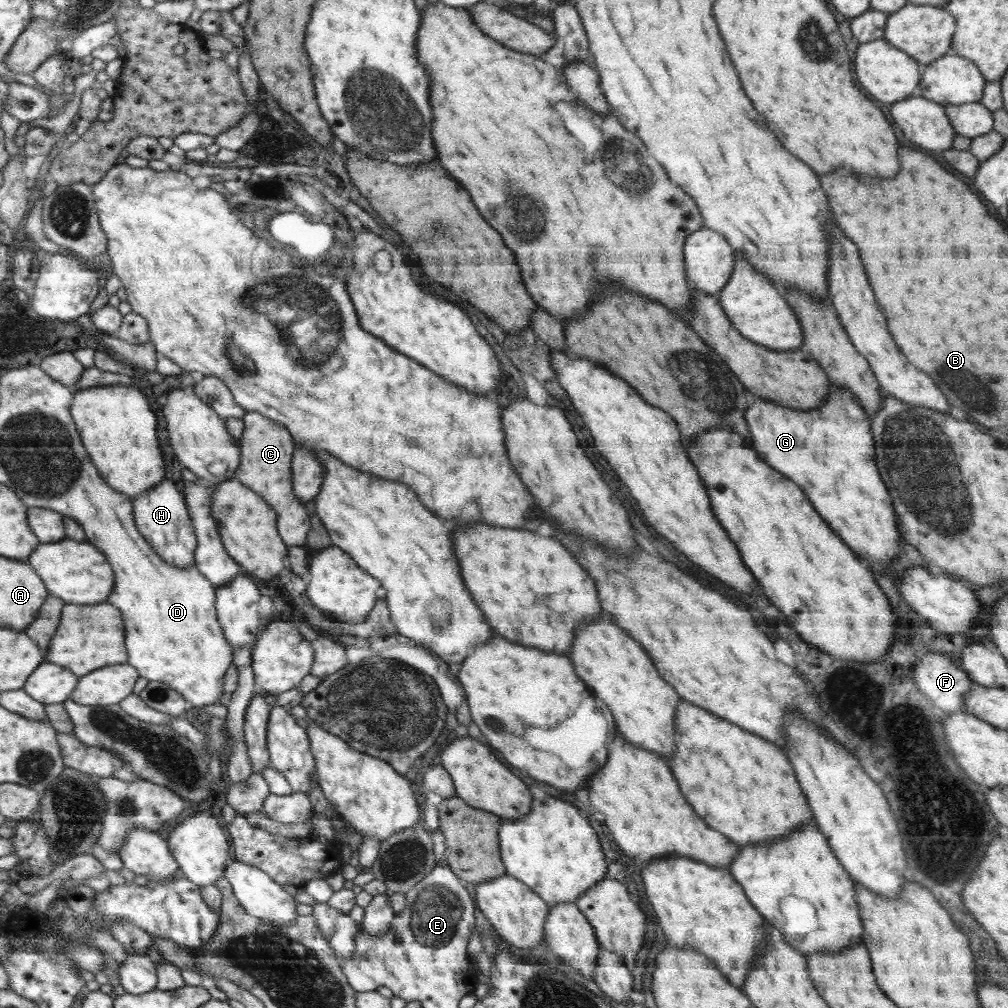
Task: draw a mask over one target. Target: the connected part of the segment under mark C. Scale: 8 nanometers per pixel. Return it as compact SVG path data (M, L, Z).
M248 411L243 417L244 432L238 443L242 457L235 479L256 491L278 515L278 529L284 542L304 544L310 530L310 516L302 501L294 494L291 460L296 449L293 435L280 422L274 422L263 414Z

